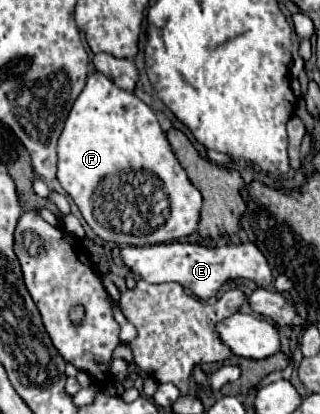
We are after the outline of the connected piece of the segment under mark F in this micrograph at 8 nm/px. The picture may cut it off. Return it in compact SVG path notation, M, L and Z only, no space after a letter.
M100 72L88 76L58 138L58 180L102 240L152 246L198 230L202 196L178 164L156 114Z

